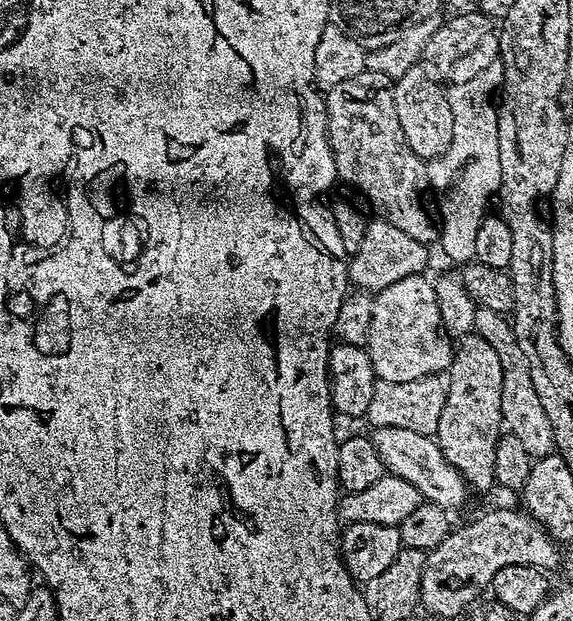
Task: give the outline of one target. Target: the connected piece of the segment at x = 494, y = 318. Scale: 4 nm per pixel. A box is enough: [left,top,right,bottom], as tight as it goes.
[472,306,556,460]

